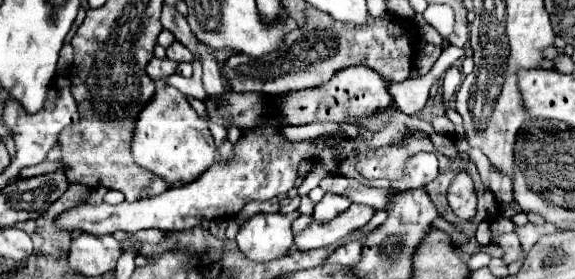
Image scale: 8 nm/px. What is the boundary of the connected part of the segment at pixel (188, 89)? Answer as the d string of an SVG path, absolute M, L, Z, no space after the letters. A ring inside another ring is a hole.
M197 58L193 60L193 76L191 78L183 78L183 76L175 74L175 76L169 76L167 82L171 86L175 86L177 90L181 90L185 96L195 96L195 98L207 100L207 94L201 84L201 62Z

